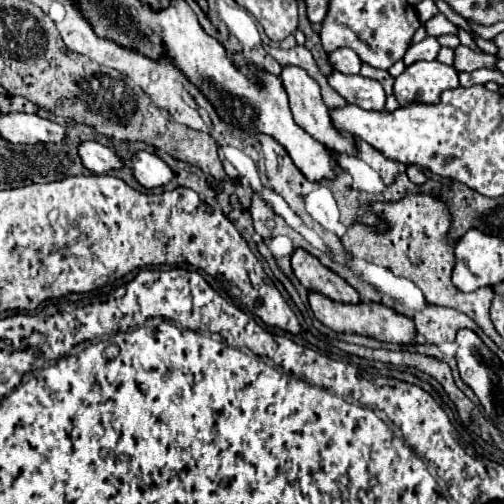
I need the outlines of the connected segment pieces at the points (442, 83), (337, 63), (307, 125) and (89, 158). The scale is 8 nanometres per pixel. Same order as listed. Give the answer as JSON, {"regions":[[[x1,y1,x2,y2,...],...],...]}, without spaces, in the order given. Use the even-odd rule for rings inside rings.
{"regions":[[[418,61,402,71,394,81,394,95,400,107,410,103,434,105,442,91,458,87,458,71,440,61]],[[340,47,340,49,332,51,328,55,328,63,334,71,340,71,340,73,358,73,360,65,362,65,360,57,348,47]],[[286,65,286,67,282,67,280,81,282,81,282,85,284,85,286,93,288,93,294,121,296,121,308,135,312,135,316,141,320,141,322,145,330,147,330,149,336,151,336,153,346,153,346,155,356,155,356,153,358,153,358,147,356,147,354,139,342,135,342,133,332,125,332,119,330,119,330,115,328,115,328,107,324,105,324,101,322,101,322,97,320,97,320,87,318,87,318,83,316,83,304,69,294,67,294,65]],[[96,141,80,143,78,153,80,153,82,165,92,173,108,173,112,169,122,167,120,157,112,149,108,149,106,145,100,145]]]}

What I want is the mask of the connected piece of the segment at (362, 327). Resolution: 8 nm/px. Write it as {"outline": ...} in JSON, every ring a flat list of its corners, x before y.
{"outline":[[310,293,310,307,314,311,314,317,326,325,328,329,336,333,358,333,366,335,384,343,396,343,396,345,414,345,416,343,416,327,412,319,396,313,394,309,380,305,380,303,358,303,358,305,348,305,348,303,336,303,320,293]]}

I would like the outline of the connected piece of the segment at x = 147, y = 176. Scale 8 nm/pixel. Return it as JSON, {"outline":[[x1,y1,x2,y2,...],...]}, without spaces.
{"outline":[[148,151,134,153,130,163,132,163,132,175,146,189,162,187,174,177,170,167,162,159,154,153,148,153]]}

